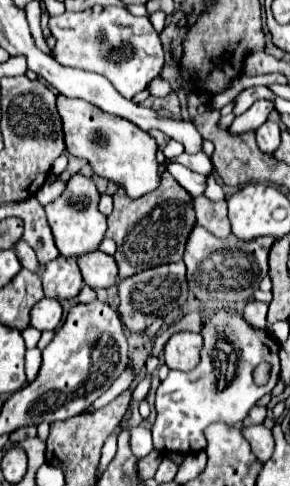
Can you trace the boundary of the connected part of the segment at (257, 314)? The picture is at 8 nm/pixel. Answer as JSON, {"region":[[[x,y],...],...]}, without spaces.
{"region":[[[248,300],[244,308],[244,318],[254,326],[254,328],[266,328],[266,312],[268,304],[258,302],[258,300]]]}

